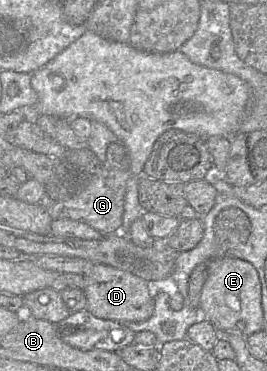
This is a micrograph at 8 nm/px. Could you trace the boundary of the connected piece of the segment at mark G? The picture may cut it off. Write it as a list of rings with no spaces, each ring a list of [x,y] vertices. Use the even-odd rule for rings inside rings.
[[[116,141],[109,144],[105,162],[101,164],[99,171],[93,176],[90,184],[79,195],[66,201],[54,201],[47,200],[45,193],[45,200],[42,204],[47,208],[53,220],[70,219],[80,221],[96,229],[103,235],[112,235],[121,231],[126,190],[130,177],[131,167],[128,149],[123,143]]]

